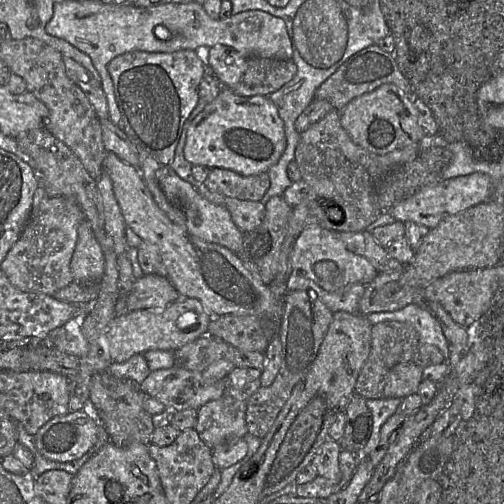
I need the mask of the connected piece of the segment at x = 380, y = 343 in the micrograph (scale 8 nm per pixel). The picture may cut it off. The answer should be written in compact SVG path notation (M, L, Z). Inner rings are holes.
M383 321L372 325L371 349L355 383L355 393L365 399L383 398L383 379L397 364L413 363L421 368L441 364L446 361L440 350L420 341L415 329L408 323Z

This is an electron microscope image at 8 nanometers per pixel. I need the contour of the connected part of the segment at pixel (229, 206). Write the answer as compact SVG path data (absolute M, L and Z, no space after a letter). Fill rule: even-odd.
M204 185L195 188L208 201L225 207L237 228L243 233L257 228L265 215L265 204L261 201L247 201L209 191Z

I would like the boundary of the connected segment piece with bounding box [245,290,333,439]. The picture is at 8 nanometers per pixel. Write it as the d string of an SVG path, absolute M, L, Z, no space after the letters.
M313 290L287 291L285 293L279 328L281 341L279 371L269 386L259 387L247 401L245 420L249 434L261 439L266 436L289 399L294 386L312 366L332 321L332 316L333 313L318 299Z

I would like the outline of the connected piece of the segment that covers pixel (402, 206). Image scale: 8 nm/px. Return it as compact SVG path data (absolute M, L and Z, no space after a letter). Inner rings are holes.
M475 172L470 175L442 179L433 184L424 186L388 211L395 220L400 222L415 222L432 229L446 217L488 201L493 196L494 184L491 178L487 174Z

